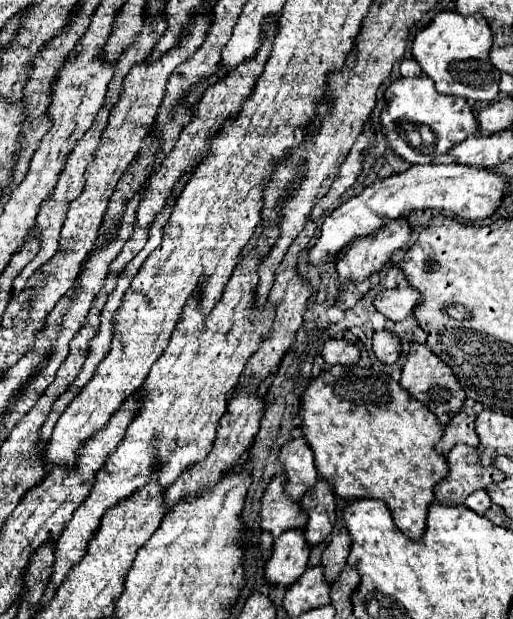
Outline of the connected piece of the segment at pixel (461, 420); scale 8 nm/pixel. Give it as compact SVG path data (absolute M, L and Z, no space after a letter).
M467 406L467 410L461 410L457 416L453 416L445 428L441 442L437 444L437 452L449 454L451 448L459 442L465 442L465 444L477 448L479 436L475 432L475 416L477 416L477 412L471 406Z

